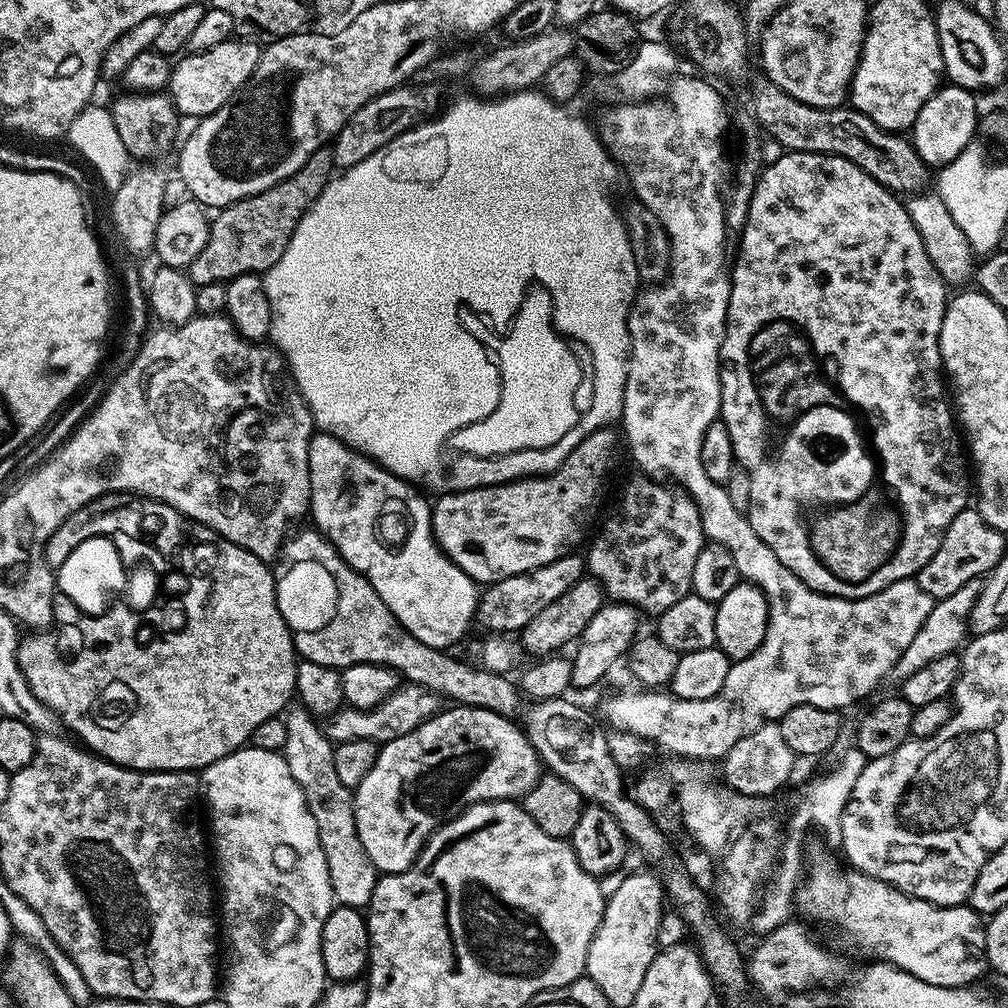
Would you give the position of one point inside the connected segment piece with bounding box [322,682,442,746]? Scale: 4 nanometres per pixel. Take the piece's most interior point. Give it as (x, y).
(409, 706)

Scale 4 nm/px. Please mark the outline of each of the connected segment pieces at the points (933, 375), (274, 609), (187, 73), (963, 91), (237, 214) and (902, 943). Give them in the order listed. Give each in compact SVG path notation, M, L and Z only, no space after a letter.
M785 151L784 156L777 158L773 164L765 163L760 169L760 177L756 179L754 194L750 198L750 210L746 214L746 222L740 236L740 249L735 249L734 263L730 268L730 279L732 289L730 290L730 302L728 303L728 317L724 323L724 337L720 343L720 414L719 419L724 421L726 430L730 430L730 442L734 442L734 454L739 467L746 470L750 478L750 502L746 513L750 526L770 550L774 550L774 558L786 566L794 575L805 584L807 588L812 588L824 596L841 596L843 600L857 600L866 598L870 594L878 594L886 590L899 580L910 580L915 577L916 573L934 558L934 550L942 542L950 522L964 508L969 507L968 488L970 492L970 468L966 463L966 452L962 447L962 436L954 423L954 412L950 407L950 400L944 397L944 388L946 392L946 380L942 375L942 365L940 363L940 331L942 330L942 318L944 317L945 307L950 299L946 291L944 279L934 270L930 258L926 254L926 246L922 246L922 238L914 226L914 222L908 214L908 209L903 203L898 201L897 193L892 192L889 188L884 188L877 180L870 178L866 170L854 166L846 158L837 156L827 156L821 152L790 152Z
M220 540L215 545L220 552L220 564L216 564L216 576L212 576L212 584L204 588L192 588L192 596L188 596L188 628L180 632L180 636L160 636L160 640L136 644L132 640L132 616L124 616L124 624L116 624L116 632L112 632L112 640L116 644L110 649L110 654L105 654L101 649L84 648L77 654L76 660L63 660L56 644L52 641L51 631L36 630L19 641L16 645L16 661L20 663L22 674L34 694L55 714L61 725L65 724L71 735L87 751L108 760L111 764L117 764L120 768L131 768L133 772L191 772L203 770L218 758L222 758L231 752L245 747L251 741L254 730L262 726L270 718L280 716L289 707L296 691L296 666L298 653L296 645L292 643L292 631L288 629L288 623L282 618L276 601L276 577L273 569L252 552L246 551L242 546L231 544L229 540Z
M233 38L222 42L222 46L214 46L214 50L209 52L193 52L181 55L171 65L171 72L166 85L167 95L171 96L172 105L176 108L177 113L181 117L196 116L195 118L203 118L214 114L214 110L218 110L226 101L232 99L248 83L258 66L262 48L261 45L256 44L259 43L248 38Z
M944 86L924 103L910 129L912 145L922 162L930 166L943 166L958 158L958 154L962 154L962 150L973 143L978 132L978 111L972 96L975 95L967 88Z
M325 146L319 148L290 178L280 180L274 186L270 186L258 194L247 196L226 208L219 209L211 221L208 229L208 241L206 246L202 246L202 254L198 254L198 258L194 258L194 262L186 269L193 284L197 286L208 283L227 284L228 281L238 278L242 274L267 272L274 266L274 262L278 262L278 258L282 258L298 222L302 222L306 210L318 198L318 194L322 194L322 190L328 185L328 181L332 179L333 175L332 149Z
M824 852L816 853L813 858L811 855L794 903L795 911L801 912L805 921L817 920L828 928L837 928L844 935L845 942L850 947L857 948L862 955L872 956L868 958L881 964L893 964L906 974L914 974L914 978L922 978L922 982L930 982L930 986L966 988L975 985L975 980L982 979L984 972L989 971L988 959L984 953L985 921L967 903L943 908L908 896L897 888L891 888L889 884L874 880L857 872L855 867L845 866L837 860Z

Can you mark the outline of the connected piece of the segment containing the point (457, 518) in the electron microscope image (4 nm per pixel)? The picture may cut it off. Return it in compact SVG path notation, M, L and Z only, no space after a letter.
M611 427L591 432L576 447L559 468L542 476L512 480L508 484L495 484L485 488L471 488L465 492L441 495L432 509L432 535L452 561L470 578L487 586L511 576L531 574L535 568L546 566L560 556L569 555L584 536L584 527L592 520L596 491L604 484L612 468L612 455L616 452L616 436Z

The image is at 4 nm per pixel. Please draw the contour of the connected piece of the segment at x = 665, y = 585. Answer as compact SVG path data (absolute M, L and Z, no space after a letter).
M636 474L633 480L626 481L616 509L605 518L600 533L593 538L592 545L586 551L587 575L598 581L605 597L618 604L628 604L641 613L665 612L674 606L674 602L682 602L682 598L689 596L692 592L694 562L698 562L698 554L706 543L700 511L692 497L683 490L667 486L672 487L657 482L647 474Z

